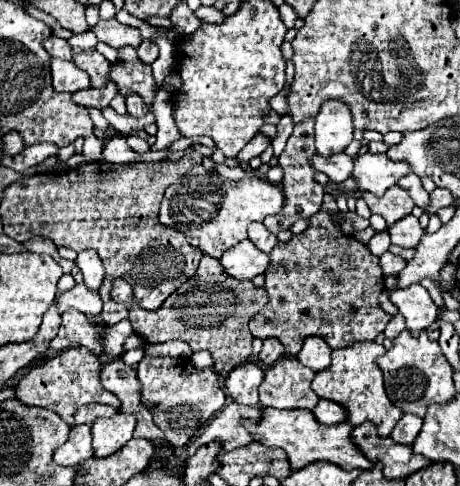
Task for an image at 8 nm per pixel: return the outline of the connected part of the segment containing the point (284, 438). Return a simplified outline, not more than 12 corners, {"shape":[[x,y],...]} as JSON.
{"shape":[[261,408],[241,420],[255,442],[283,448],[293,470],[323,460],[373,466],[351,424],[321,426],[313,412]]}

